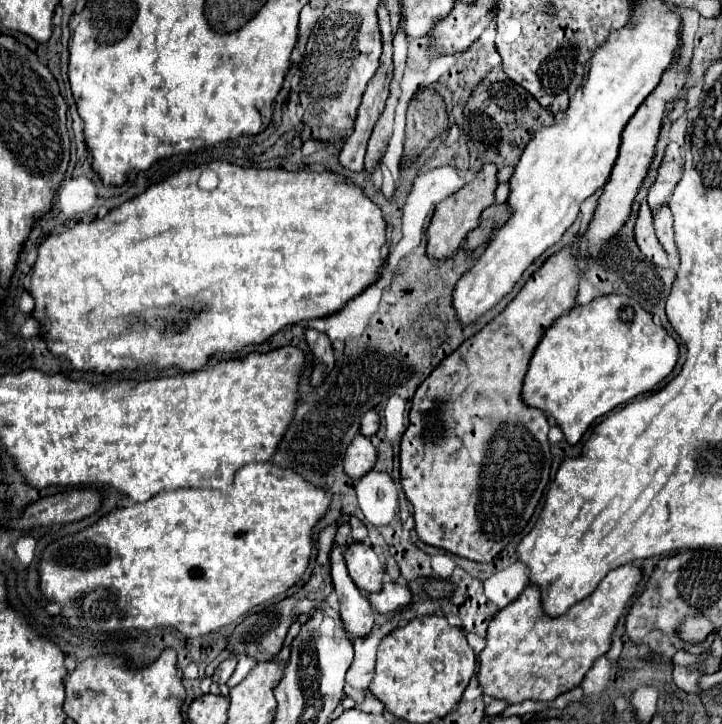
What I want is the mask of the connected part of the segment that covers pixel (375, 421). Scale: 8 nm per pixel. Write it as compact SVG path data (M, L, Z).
M367 411L361 419L361 435L363 437L373 437L379 429L379 415L375 411Z

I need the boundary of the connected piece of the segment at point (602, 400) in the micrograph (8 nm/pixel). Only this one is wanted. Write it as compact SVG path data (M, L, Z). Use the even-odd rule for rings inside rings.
M605 295L593 299L587 305L573 307L567 315L561 315L555 325L547 327L547 333L543 333L543 339L531 357L529 371L525 375L523 401L551 415L563 429L565 439L575 445L593 423L593 419L603 417L615 407L657 387L667 375L671 375L677 359L677 341L665 331L663 325L653 323L651 313L647 313L643 307L639 307L639 303L625 295Z

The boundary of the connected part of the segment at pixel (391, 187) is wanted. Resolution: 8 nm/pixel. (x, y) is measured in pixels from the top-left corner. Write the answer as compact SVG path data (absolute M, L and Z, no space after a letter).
M382 162L380 163L380 169L383 174L383 184L382 184L381 191L386 198L390 199L396 190L394 179L390 170Z

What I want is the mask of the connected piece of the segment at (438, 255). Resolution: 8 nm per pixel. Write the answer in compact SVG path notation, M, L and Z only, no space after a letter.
M485 165L471 183L467 183L455 195L447 197L443 203L437 205L435 215L431 219L431 225L425 231L425 237L427 237L427 257L431 257L435 261L449 259L463 245L467 233L477 227L481 211L485 207L493 205L493 191L497 187L495 175L497 175L497 167L495 165Z

